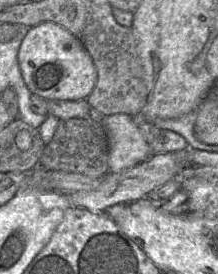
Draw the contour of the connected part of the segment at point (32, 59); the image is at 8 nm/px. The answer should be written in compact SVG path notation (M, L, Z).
M42 22L27 28L18 52L18 62L22 77L31 93L46 100L86 99L98 79L94 61L82 42L54 22Z

